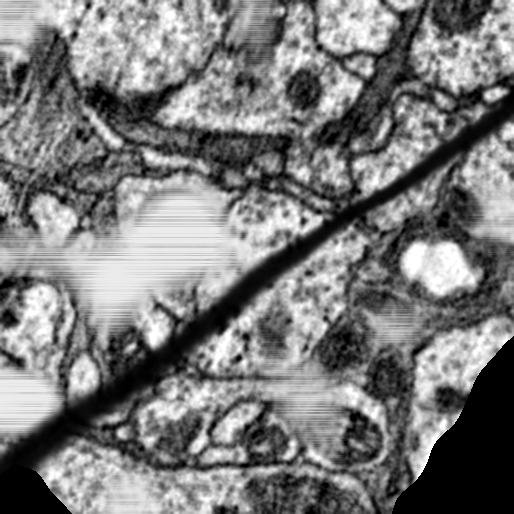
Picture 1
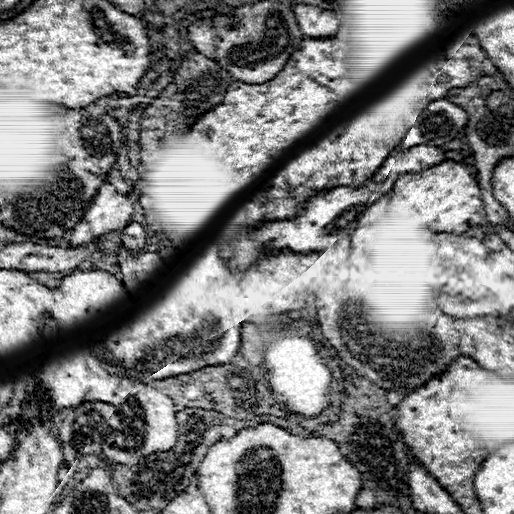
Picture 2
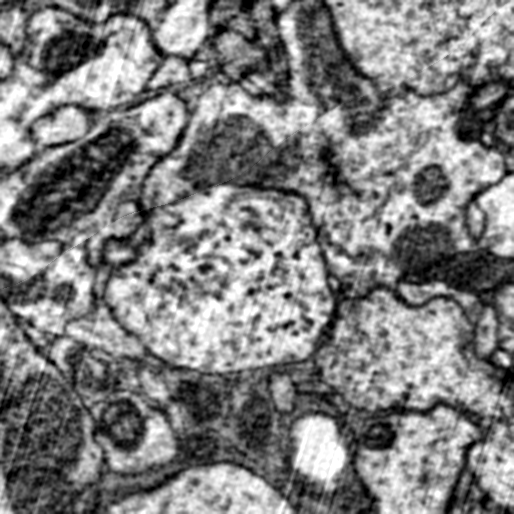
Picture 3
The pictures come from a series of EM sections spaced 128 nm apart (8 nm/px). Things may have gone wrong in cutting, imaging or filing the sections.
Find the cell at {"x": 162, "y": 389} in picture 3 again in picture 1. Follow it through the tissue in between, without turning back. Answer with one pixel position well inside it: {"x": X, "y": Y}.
{"x": 174, "y": 425}

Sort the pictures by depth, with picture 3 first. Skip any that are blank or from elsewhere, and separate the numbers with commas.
3, 1, 2

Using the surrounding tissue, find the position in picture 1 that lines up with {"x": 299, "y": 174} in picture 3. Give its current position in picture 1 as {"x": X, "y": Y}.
{"x": 229, "y": 200}

